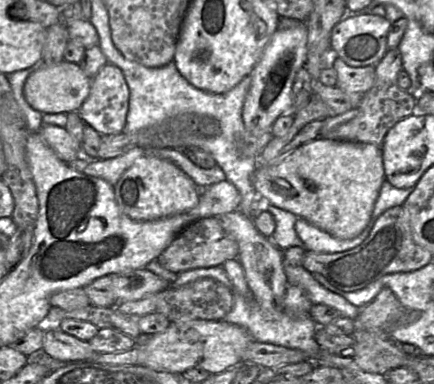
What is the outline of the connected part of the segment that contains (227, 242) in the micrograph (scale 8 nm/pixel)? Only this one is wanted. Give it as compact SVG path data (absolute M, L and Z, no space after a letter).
M207 217L194 221L185 227L171 244L157 257L157 262L165 269L180 273L196 268L219 266L238 255L238 244L222 227L217 217Z

